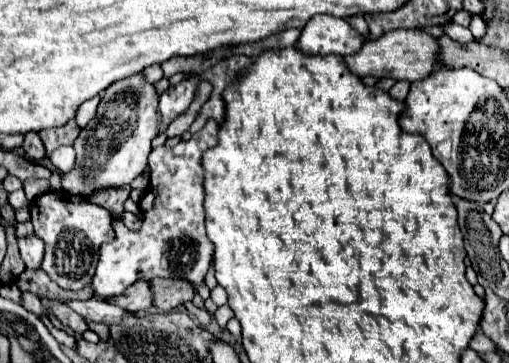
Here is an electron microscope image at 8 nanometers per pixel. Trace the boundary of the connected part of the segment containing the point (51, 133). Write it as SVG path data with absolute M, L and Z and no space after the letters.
M70 120L70 122L66 122L66 126L46 128L46 130L40 130L38 134L40 134L40 138L42 138L44 146L46 146L48 156L50 156L50 154L52 154L56 148L60 148L60 146L72 146L74 140L76 140L78 134L80 134L80 128L78 128L76 120Z

